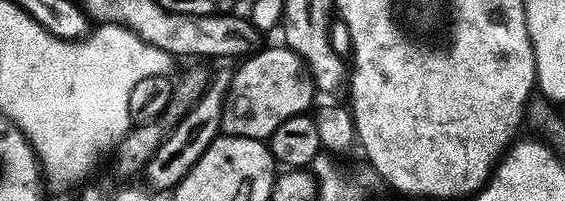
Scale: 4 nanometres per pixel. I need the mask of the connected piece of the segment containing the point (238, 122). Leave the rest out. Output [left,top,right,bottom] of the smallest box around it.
[222,44,316,140]

